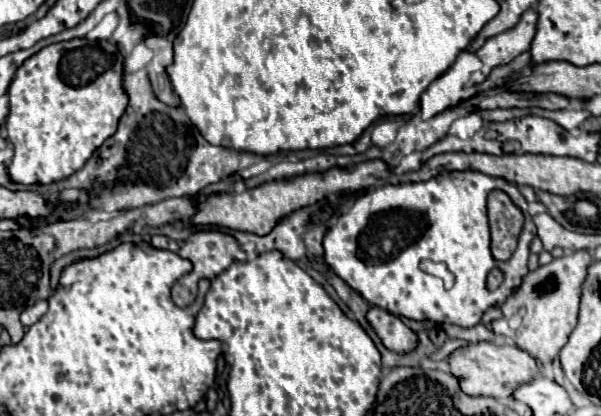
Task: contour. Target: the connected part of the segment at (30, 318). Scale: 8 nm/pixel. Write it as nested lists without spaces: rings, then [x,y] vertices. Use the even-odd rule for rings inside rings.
[[[40,301],[40,303],[36,303],[34,307],[28,307],[28,309],[22,313],[20,321],[22,321],[24,327],[30,327],[30,325],[34,325],[36,321],[40,321],[40,317],[42,317],[46,311],[48,311],[48,303],[46,303],[46,301]]]

